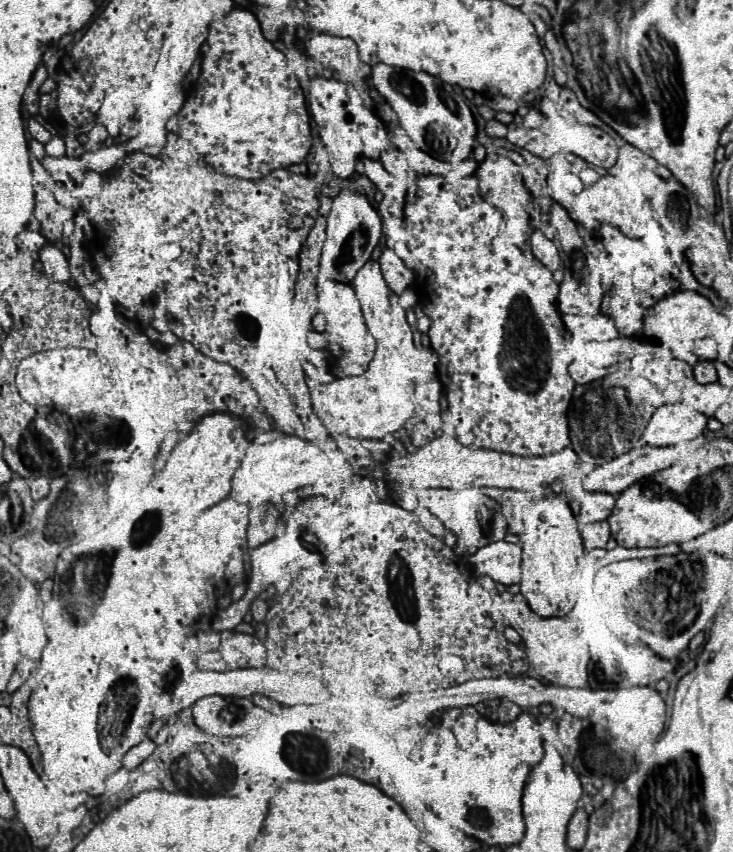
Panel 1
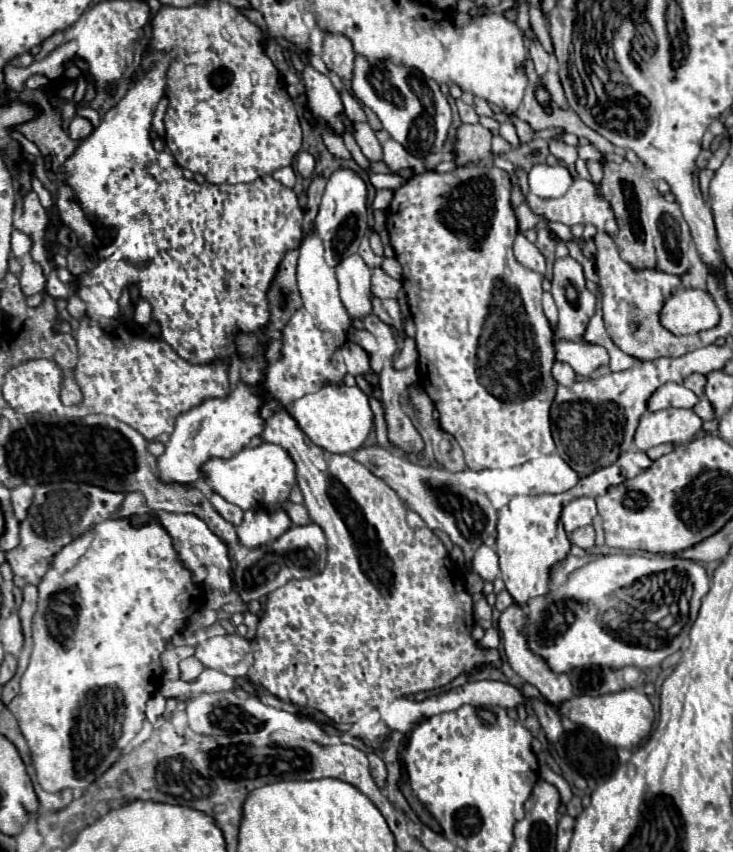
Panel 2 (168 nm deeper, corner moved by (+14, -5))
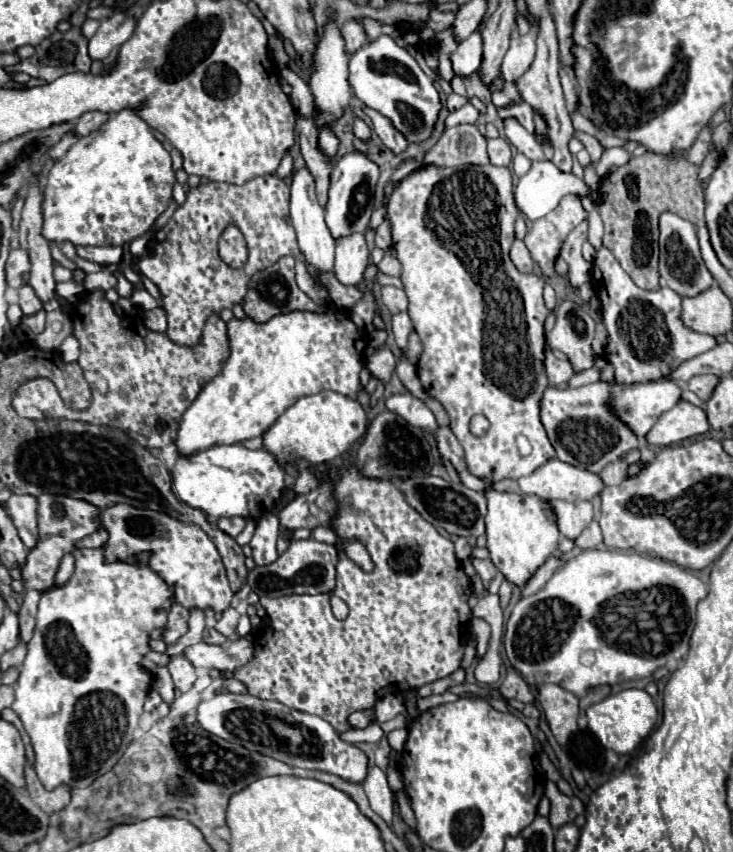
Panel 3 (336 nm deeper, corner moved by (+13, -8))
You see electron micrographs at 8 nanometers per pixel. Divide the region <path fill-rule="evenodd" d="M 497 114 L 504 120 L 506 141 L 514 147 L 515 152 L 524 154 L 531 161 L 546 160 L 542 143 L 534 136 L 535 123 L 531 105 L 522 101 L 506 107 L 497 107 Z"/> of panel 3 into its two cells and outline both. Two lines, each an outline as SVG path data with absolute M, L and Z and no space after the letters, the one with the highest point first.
M522 101L506 107L497 107L497 114L503 120L517 120L525 130L534 133L535 123L532 119L532 107L527 102Z
M504 120L506 141L514 147L515 152L524 154L531 161L546 160L541 141L536 140L534 133L525 130L517 120Z

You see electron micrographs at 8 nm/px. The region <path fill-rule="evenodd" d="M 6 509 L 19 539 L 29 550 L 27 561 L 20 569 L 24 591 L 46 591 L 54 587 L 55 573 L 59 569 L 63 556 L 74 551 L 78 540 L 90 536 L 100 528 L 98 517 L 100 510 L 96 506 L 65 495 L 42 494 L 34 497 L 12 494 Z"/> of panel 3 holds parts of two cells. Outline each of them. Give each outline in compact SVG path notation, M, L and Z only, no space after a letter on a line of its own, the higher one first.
M12 494L6 506L19 539L29 551L35 548L39 538L37 508L38 497L20 494Z
M42 494L38 496L38 529L39 538L37 545L28 552L27 561L21 568L24 591L46 591L54 587L55 573L64 555L74 551L78 540L90 536L99 526L99 511L96 506L68 498L65 495Z

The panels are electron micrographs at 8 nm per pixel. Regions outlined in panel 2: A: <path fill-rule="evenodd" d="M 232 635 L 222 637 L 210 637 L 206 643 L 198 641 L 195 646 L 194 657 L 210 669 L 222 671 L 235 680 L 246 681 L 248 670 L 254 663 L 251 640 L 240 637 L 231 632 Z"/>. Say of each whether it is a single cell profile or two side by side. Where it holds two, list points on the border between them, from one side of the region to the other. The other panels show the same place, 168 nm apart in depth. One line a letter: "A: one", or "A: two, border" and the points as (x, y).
A: one

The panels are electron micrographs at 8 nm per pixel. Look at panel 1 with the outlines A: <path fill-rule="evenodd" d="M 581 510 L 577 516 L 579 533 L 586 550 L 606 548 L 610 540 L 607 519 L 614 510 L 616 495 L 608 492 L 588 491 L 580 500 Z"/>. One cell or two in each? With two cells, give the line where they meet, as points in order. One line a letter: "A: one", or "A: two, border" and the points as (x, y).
A: two, border (606, 520), (602, 519), (600, 521), (578, 524)

